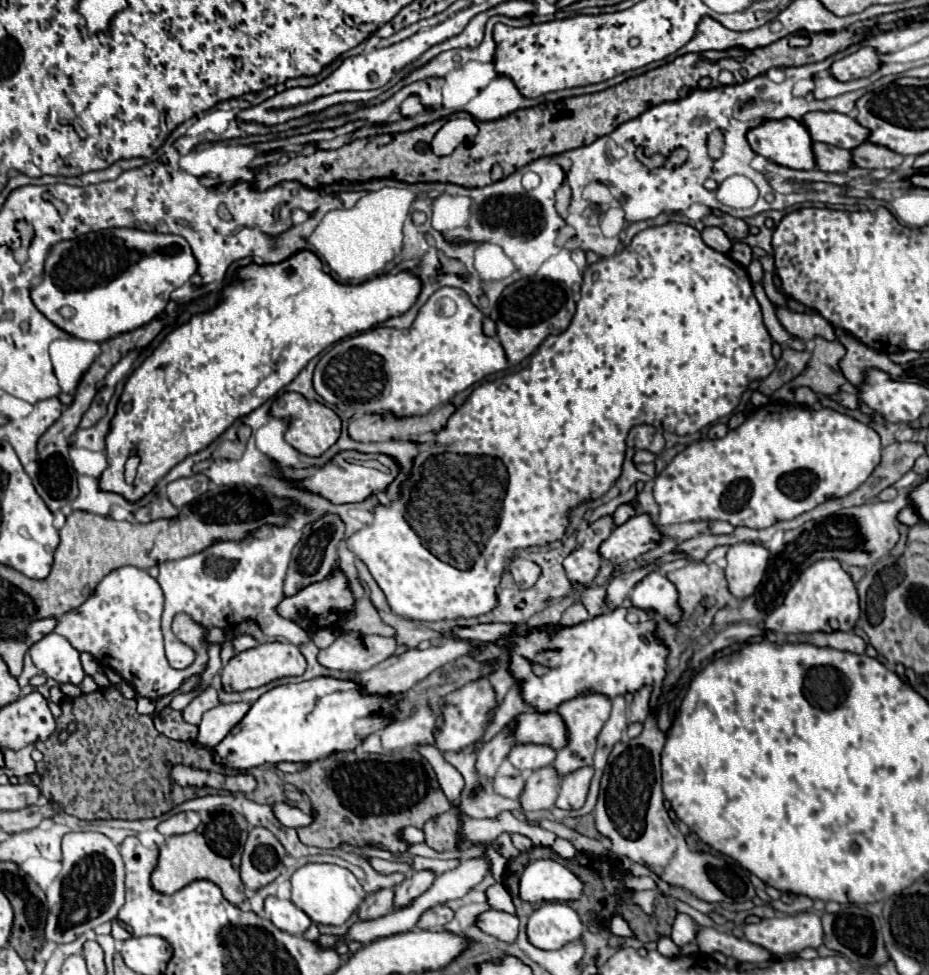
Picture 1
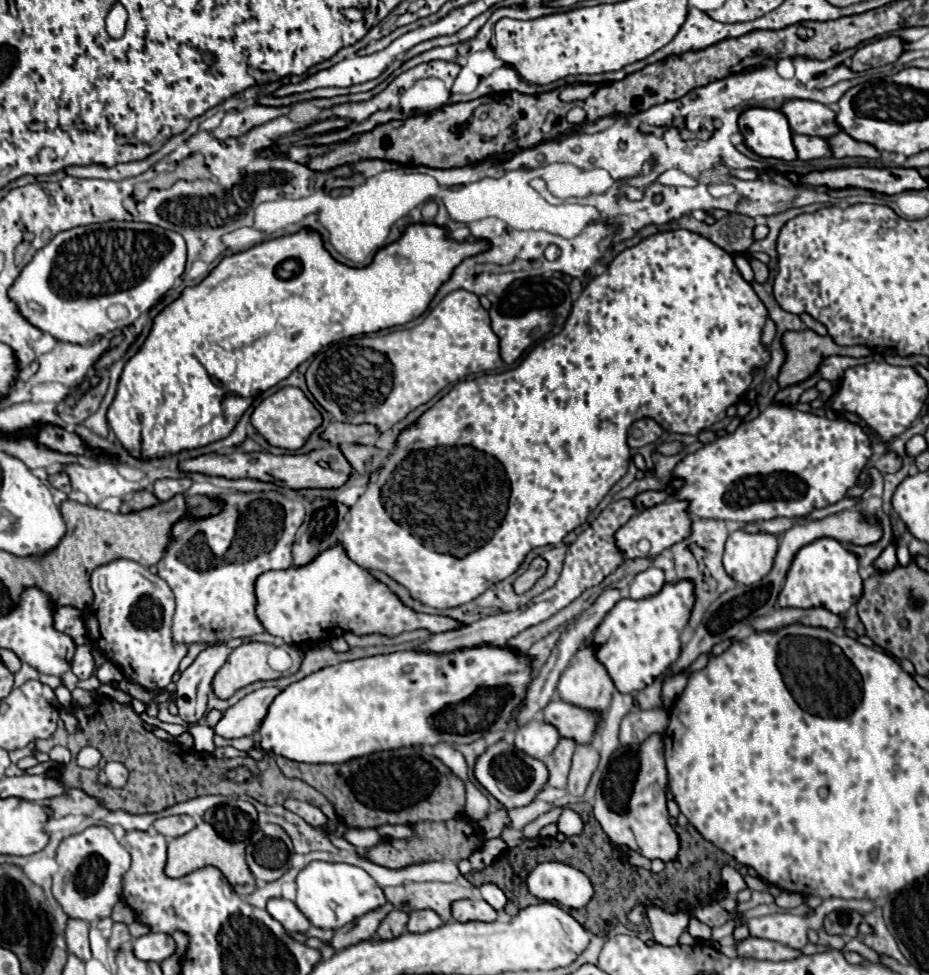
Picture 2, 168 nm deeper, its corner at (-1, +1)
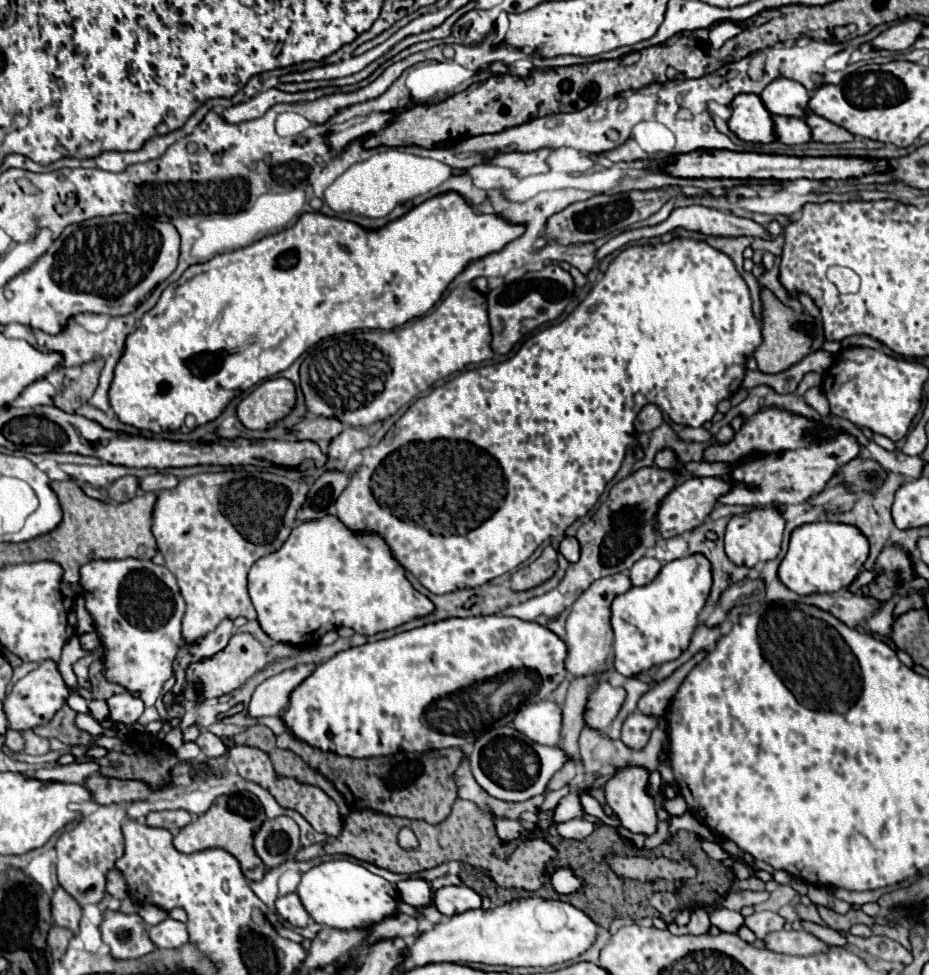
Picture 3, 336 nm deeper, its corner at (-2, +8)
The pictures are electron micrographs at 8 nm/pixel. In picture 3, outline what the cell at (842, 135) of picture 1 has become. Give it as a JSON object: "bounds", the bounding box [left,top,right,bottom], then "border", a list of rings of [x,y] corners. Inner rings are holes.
{"bounds":[761,78,809,120],"border":[[[787,78],[773,80],[761,92],[761,100],[769,108],[771,114],[793,116],[793,118],[799,118],[799,120],[807,118],[809,92],[803,84],[797,84],[793,80],[787,80]]]}

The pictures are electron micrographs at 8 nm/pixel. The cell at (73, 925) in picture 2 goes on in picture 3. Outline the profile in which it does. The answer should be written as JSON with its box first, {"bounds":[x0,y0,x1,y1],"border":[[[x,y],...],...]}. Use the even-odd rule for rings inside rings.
{"bounds":[51,888,81,934],"border":[[[57,888],[51,898],[53,908],[53,920],[61,928],[69,928],[73,934],[79,932],[79,920],[81,920],[81,906],[63,890]]]}

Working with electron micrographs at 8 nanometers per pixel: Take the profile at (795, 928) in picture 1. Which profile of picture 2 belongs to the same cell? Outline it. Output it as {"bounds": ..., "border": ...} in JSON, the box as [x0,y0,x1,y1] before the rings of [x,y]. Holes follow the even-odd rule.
{"bounds":[746,899,874,949],"border":[[[824,899],[822,905],[814,911],[814,915],[790,915],[790,913],[776,913],[776,915],[764,915],[748,919],[746,925],[750,929],[752,937],[762,937],[770,941],[780,941],[788,947],[802,949],[808,943],[808,929],[820,929],[822,919],[832,909],[856,909],[860,913],[874,911],[874,901],[846,901],[846,899]]]}

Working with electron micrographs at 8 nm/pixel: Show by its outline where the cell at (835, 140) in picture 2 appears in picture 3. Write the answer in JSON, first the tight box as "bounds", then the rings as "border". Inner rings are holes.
{"bounds":[805,110,855,144],"border":[[[807,110],[807,120],[805,120],[811,130],[813,130],[813,140],[823,142],[823,144],[841,144],[841,142],[853,142],[855,136],[851,132],[847,132],[845,128],[813,114]]]}

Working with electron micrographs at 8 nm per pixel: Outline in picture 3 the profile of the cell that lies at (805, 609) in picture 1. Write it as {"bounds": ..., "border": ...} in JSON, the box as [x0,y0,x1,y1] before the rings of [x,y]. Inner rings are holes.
{"bounds":[779,522,867,596],"border":[[[837,522],[803,524],[791,534],[787,556],[779,566],[779,580],[799,596],[813,592],[839,592],[859,576],[867,554],[867,538],[855,526]]]}

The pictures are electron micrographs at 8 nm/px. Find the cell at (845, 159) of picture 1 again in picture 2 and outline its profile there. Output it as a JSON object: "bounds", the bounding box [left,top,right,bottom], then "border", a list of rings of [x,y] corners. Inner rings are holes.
{"bounds":[792,133,832,161],"border":[[[792,133],[792,143],[794,143],[798,159],[802,159],[802,161],[810,161],[810,159],[830,157],[832,155],[830,147],[826,145],[826,141],[822,137],[808,137],[808,135]]]}

